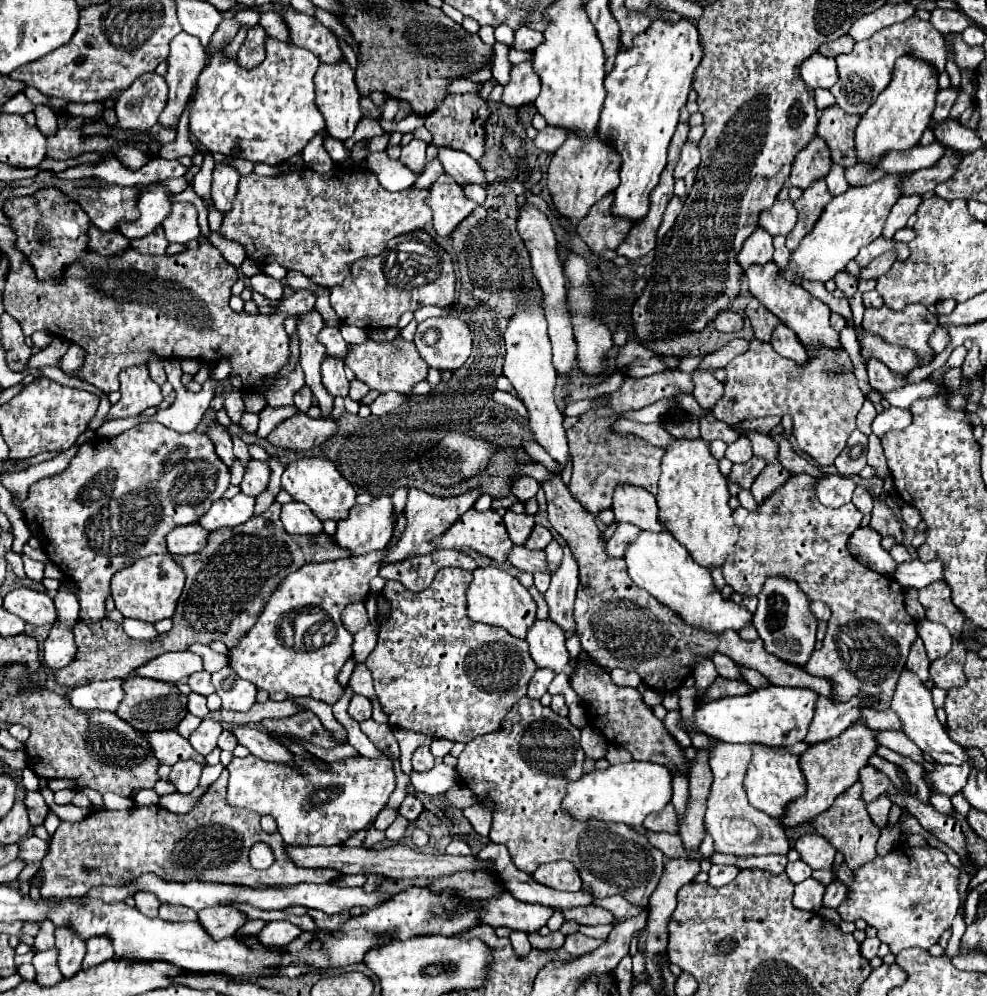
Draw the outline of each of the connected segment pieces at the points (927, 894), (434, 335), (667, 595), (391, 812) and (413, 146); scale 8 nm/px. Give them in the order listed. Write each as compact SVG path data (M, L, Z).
M897 845L885 857L875 857L857 869L849 901L837 907L843 921L861 917L867 925L875 927L877 937L891 947L893 955L907 947L929 949L935 945L951 925L957 909L957 869L947 861L947 855L933 847L913 849L907 845Z
M453 315L421 321L413 343L425 363L439 371L457 371L471 355L471 331Z
M643 531L635 543L629 545L625 551L625 563L629 577L643 589L647 589L659 603L671 607L687 625L699 627L703 631L711 633L723 633L723 631L741 631L751 625L753 615L747 611L747 607L735 603L733 599L725 599L721 591L715 587L711 579L711 571L699 563L695 563L689 555L689 551L679 545L671 533L661 531Z
M385 808L375 819L373 827L379 831L385 831L396 818L396 814L399 813L399 808Z
M413 139L409 145L405 145L401 149L401 163L405 167L409 167L413 173L421 175L423 169L425 169L425 149L427 149L427 143L421 141L421 139Z

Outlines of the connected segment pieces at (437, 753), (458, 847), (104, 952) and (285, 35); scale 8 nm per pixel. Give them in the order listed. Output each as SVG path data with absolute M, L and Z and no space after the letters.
M443 738L435 739L430 745L431 752L434 757L443 758L450 753L454 743Z
M453 839L449 845L447 845L447 853L451 855L471 855L471 849L465 841L459 841L459 839Z
M97 935L97 937L91 937L87 941L87 955L83 959L83 967L89 969L89 967L95 967L99 963L105 963L107 959L111 959L115 955L113 947L111 947L111 941L105 937L105 935Z
M259 11L259 23L265 27L269 37L277 37L279 41L289 41L289 29L285 27L285 21L279 13Z

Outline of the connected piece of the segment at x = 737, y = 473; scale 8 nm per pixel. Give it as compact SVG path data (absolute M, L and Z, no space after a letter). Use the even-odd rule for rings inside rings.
M751 457L751 461L747 461L747 463L733 465L733 469L729 473L729 481L733 481L735 485L739 485L743 489L751 489L751 483L759 475L759 471L763 471L763 467L765 467L763 459Z

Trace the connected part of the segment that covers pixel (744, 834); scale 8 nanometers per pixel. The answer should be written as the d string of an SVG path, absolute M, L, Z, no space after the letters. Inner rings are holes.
M717 743L711 749L709 765L713 771L713 785L707 801L705 829L713 837L715 851L719 853L733 853L737 857L769 855L769 853L787 855L789 843L787 843L783 825L775 817L751 807L743 789L743 779L745 779L747 765L751 761L753 747L755 747L753 743L743 743L743 745Z

